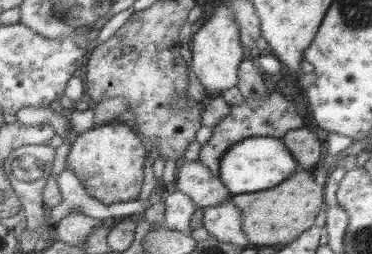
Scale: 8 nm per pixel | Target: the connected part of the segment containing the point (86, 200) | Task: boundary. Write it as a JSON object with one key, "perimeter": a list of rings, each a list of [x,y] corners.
{"perimeter":[[[69,168],[63,170],[57,177],[57,186],[61,190],[63,198],[61,203],[47,212],[51,226],[55,226],[62,216],[69,214],[73,209],[104,221],[111,217],[129,218],[129,216],[136,216],[151,206],[149,199],[147,201],[141,201],[141,199],[119,201],[113,204],[101,203],[85,191],[85,186],[81,184],[81,180]]]}

